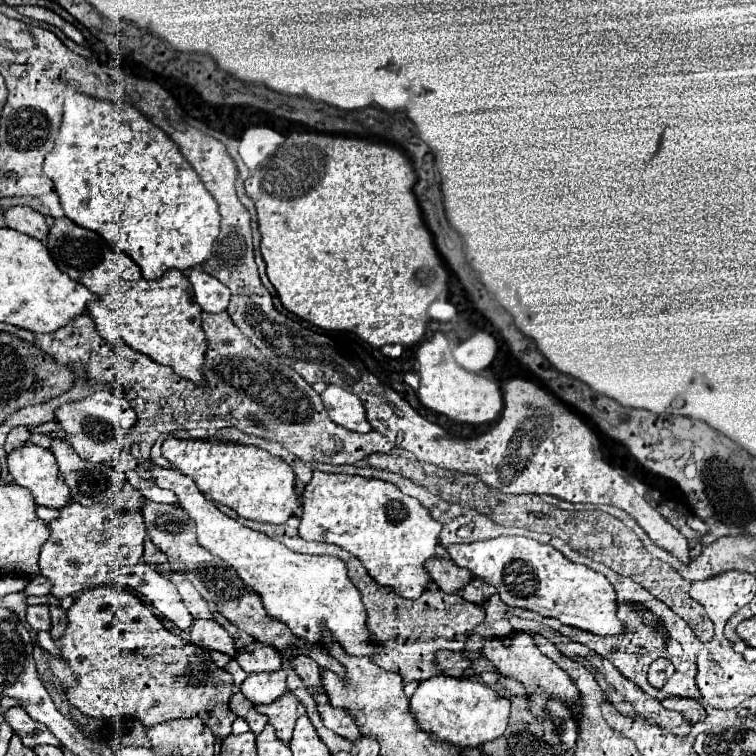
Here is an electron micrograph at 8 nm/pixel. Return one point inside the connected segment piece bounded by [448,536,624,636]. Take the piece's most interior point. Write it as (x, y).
(527, 574)

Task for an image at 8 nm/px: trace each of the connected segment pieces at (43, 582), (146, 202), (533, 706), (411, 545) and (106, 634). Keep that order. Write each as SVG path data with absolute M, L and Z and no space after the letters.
M34 576L28 586L22 590L22 594L26 596L46 596L50 592L50 582L42 576Z
M72 94L64 100L64 116L62 116L62 124L60 124L60 132L58 132L58 138L54 142L54 148L50 150L50 154L46 156L44 160L44 174L54 182L54 190L58 192L60 196L60 204L64 208L64 214L80 224L82 228L88 228L88 230L94 230L98 232L107 244L110 244L114 250L120 250L124 254L128 254L142 270L142 276L146 280L156 280L160 278L168 268L178 268L178 270L188 270L192 266L198 266L202 264L204 260L208 260L210 252L212 252L212 244L220 232L220 212L218 212L218 202L210 196L210 192L202 186L198 174L194 172L194 168L186 162L186 158L182 156L182 152L178 150L178 146L158 128L154 126L136 106L132 104L116 104L116 102L110 102L110 100L100 100L100 98L92 98L92 96L86 96L86 94Z
M510 632L506 638L488 638L488 640L484 640L480 654L496 668L498 674L518 680L526 686L526 692L530 698L530 710L538 720L548 720L556 728L564 724L562 718L554 718L552 712L546 708L550 700L564 704L570 710L572 718L578 720L578 714L582 712L582 704L580 704L580 692L578 692L576 684L548 656L538 652L538 646L534 644L534 636L530 632Z
M314 470L312 480L306 484L300 498L302 498L302 510L304 510L300 518L300 528L298 528L300 538L330 542L348 550L362 562L362 566L370 572L370 576L378 584L394 588L394 592L402 598L416 600L426 590L430 576L424 570L424 562L436 556L438 534L442 530L442 524L436 522L416 498L402 494L390 482L368 480L362 476L350 476L350 474L328 474L320 470Z
M96 586L82 592L74 604L66 610L68 626L54 644L60 650L60 658L70 666L76 676L76 684L66 688L66 696L72 706L92 718L136 718L154 726L166 720L198 716L216 734L226 738L236 714L228 708L228 700L234 694L232 676L214 664L208 650L202 646L184 642L180 636L168 632L152 610L130 590L118 586Z

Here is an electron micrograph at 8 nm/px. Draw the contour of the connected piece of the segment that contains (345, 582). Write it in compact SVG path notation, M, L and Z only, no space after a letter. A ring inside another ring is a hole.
M138 444L132 446L132 456L152 474L154 482L160 488L168 488L178 496L178 506L192 518L196 524L198 544L206 548L212 556L228 562L242 582L252 588L264 604L264 610L270 618L284 622L296 636L302 636L314 644L320 642L322 628L328 628L334 634L334 640L354 656L366 656L376 652L376 646L368 642L366 630L366 610L360 600L360 592L348 578L346 566L334 556L316 556L316 554L296 554L284 544L268 538L262 532L250 530L238 524L234 518L222 514L214 502L210 502L196 484L186 478L180 470L166 470L150 460L140 456Z

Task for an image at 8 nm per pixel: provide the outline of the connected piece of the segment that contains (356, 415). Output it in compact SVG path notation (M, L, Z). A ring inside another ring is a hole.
M328 386L320 394L320 398L322 398L324 408L332 422L338 422L340 426L354 430L354 432L370 432L372 430L366 420L362 402L348 390L344 390L340 386Z

